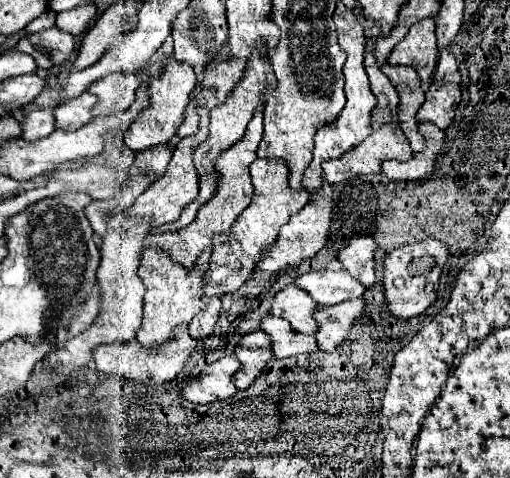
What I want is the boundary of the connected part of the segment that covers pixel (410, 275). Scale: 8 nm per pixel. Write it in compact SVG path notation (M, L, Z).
M435 238L407 244L387 254L383 282L385 282L385 300L389 312L397 318L413 318L423 314L437 298L437 284L447 258L449 258L447 244Z

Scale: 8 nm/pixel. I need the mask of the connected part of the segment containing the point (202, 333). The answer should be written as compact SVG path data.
M201 296L201 300L205 302L207 308L203 312L199 312L189 324L189 334L197 341L213 332L217 320L219 320L219 314L221 314L221 300L217 296Z

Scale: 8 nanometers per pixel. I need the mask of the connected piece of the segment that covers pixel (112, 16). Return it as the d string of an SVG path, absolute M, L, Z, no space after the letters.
M125 2L113 4L85 34L75 66L79 70L93 66L119 36L125 36L135 26L137 26L135 4L125 4Z

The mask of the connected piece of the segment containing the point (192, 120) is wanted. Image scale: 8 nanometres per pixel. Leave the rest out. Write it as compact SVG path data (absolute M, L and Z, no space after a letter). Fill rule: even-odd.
M193 98L185 110L185 122L179 126L179 136L191 136L199 130L199 114L197 114L197 100Z

